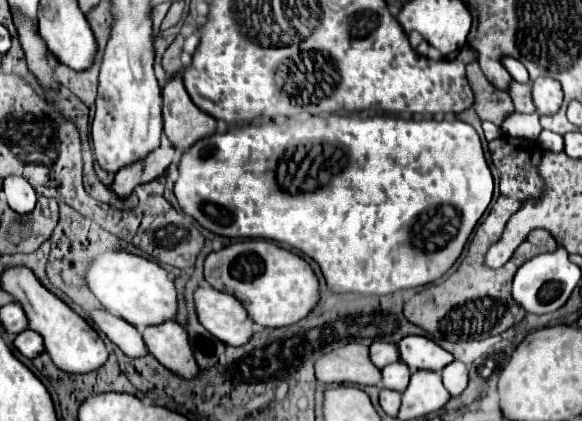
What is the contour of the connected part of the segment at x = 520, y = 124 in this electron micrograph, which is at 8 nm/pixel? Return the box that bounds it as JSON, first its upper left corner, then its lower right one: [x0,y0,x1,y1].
[501,112,541,140]

